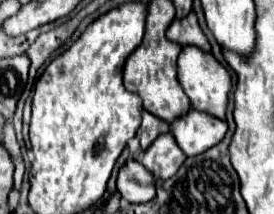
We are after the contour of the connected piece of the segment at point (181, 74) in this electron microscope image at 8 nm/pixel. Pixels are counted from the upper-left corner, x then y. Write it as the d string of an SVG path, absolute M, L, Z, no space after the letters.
M184 47L180 57L178 57L178 81L184 89L184 93L190 97L192 109L196 111L204 111L210 113L218 119L226 117L226 109L228 109L228 93L232 89L232 79L230 73L226 71L226 67L222 67L212 53L204 53L198 47Z

